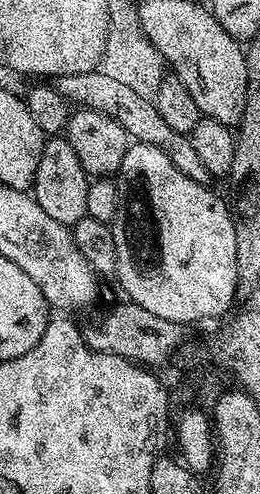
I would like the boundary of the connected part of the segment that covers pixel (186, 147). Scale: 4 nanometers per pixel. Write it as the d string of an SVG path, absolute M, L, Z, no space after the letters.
M102 70L89 71L88 73L76 73L75 75L59 75L56 79L58 92L64 96L71 104L87 111L104 113L104 117L112 117L126 130L131 140L139 143L150 143L156 149L160 149L188 177L197 183L209 184L212 176L210 175L204 161L196 154L196 149L192 146L189 135L176 133L176 129L171 129L160 117L153 101L140 97L128 85L122 84L121 81L115 81L113 77L107 77Z

